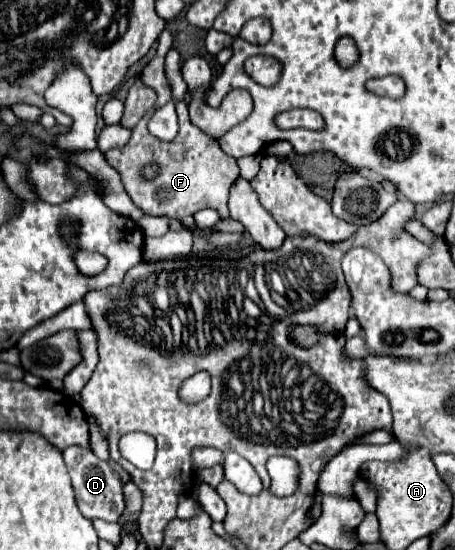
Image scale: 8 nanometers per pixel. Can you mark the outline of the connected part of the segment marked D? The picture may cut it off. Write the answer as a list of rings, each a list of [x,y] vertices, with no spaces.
[[[69,447],[63,451],[63,461],[67,465],[67,471],[71,475],[71,485],[75,491],[77,507],[79,511],[89,519],[103,519],[107,523],[119,523],[123,515],[123,485],[119,477],[111,471],[109,463],[97,459],[91,451],[81,449],[81,447]]]

